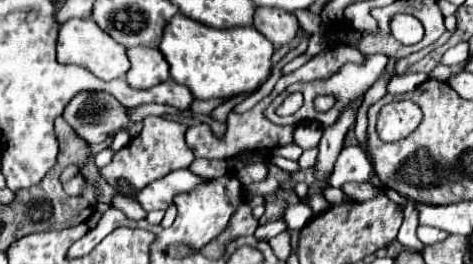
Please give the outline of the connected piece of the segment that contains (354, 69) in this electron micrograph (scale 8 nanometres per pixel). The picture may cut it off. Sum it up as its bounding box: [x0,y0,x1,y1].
[264,55,388,127]

